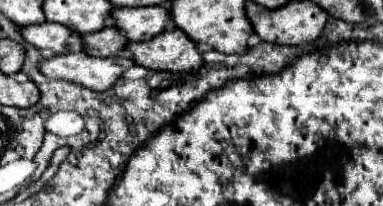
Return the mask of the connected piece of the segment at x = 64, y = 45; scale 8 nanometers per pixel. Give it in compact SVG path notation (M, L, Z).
M33 24L33 26L21 26L21 36L39 50L51 50L55 54L67 54L67 52L81 52L79 50L79 34L71 34L65 26L59 24Z

